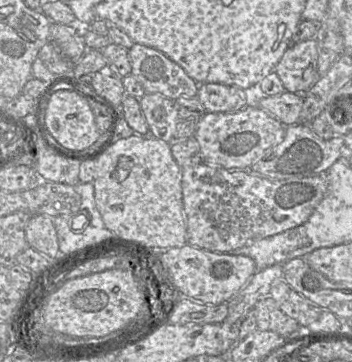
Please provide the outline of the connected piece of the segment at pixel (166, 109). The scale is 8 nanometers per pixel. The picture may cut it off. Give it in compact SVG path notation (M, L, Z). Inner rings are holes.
M145 93L139 103L153 136L172 143L180 121L174 100L160 93Z

